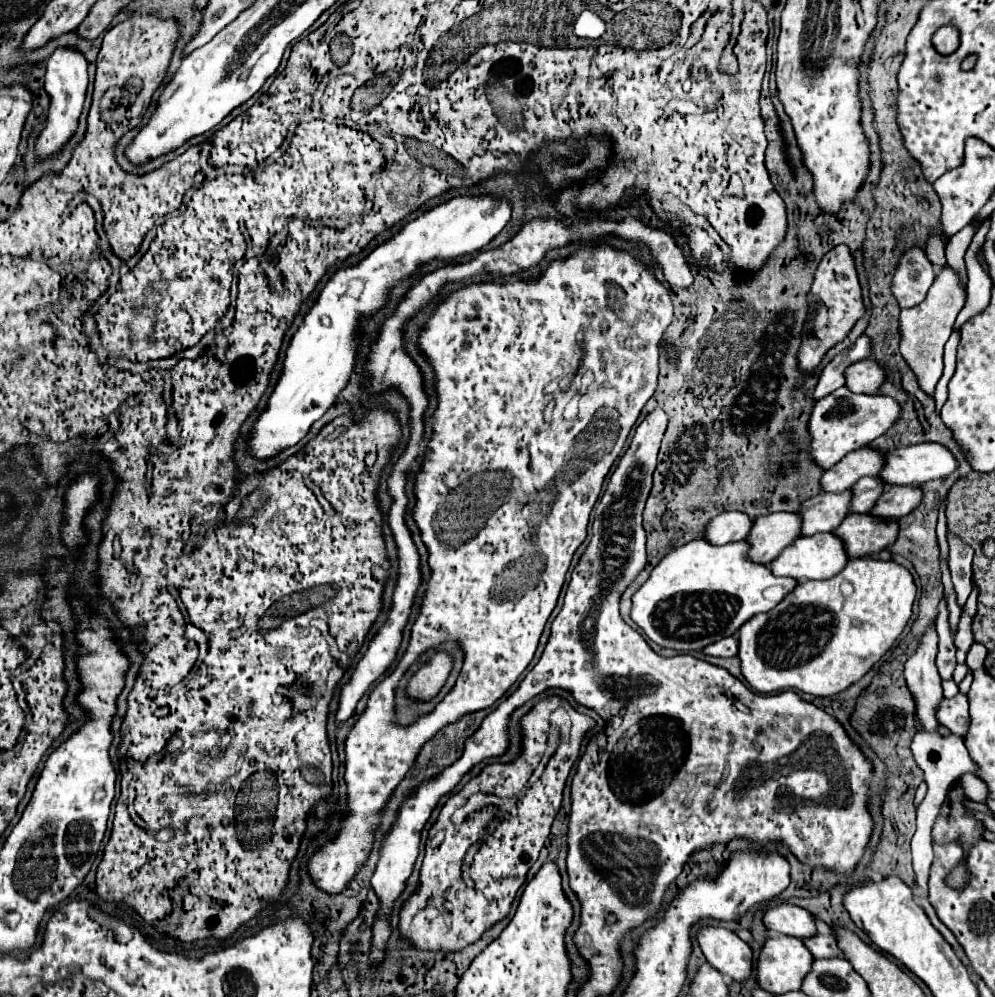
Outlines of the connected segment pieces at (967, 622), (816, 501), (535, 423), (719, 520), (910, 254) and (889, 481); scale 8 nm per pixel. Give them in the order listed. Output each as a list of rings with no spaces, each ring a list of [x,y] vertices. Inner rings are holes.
[[[972,581],[972,591],[961,611],[961,619],[959,619],[959,625],[957,625],[957,631],[955,631],[955,647],[957,647],[957,661],[959,663],[965,663],[965,657],[967,657],[967,651],[973,643],[973,637],[971,637],[971,621],[973,621],[973,615],[977,611],[977,598],[979,595],[979,589]]]
[[[851,491],[843,493],[819,493],[817,497],[807,499],[803,507],[799,507],[799,515],[803,519],[801,537],[809,537],[821,531],[833,531],[847,517],[851,503]]]
[[[597,245],[597,247],[583,247],[577,249],[575,253],[571,253],[565,259],[557,259],[551,261],[549,267],[531,279],[525,281],[511,281],[511,283],[495,283],[495,282],[474,282],[469,284],[459,291],[449,293],[435,309],[433,315],[427,319],[425,327],[419,333],[417,339],[417,349],[423,353],[423,357],[427,359],[427,363],[431,365],[433,373],[435,373],[435,393],[437,393],[437,409],[433,413],[433,423],[431,423],[431,431],[433,435],[429,437],[429,441],[425,443],[425,457],[421,463],[421,469],[417,471],[417,479],[415,479],[415,487],[413,487],[413,495],[415,495],[415,505],[411,509],[415,525],[421,533],[421,541],[425,543],[427,551],[429,551],[429,567],[431,567],[431,579],[427,581],[427,591],[423,595],[421,601],[421,609],[415,617],[415,623],[411,627],[411,639],[409,639],[409,647],[405,651],[405,655],[397,661],[397,667],[391,675],[387,675],[369,695],[367,707],[363,711],[363,715],[355,721],[353,729],[349,731],[349,735],[345,737],[345,785],[347,785],[347,807],[345,807],[345,817],[339,825],[337,837],[329,843],[323,843],[319,847],[319,851],[307,861],[307,873],[313,881],[313,885],[317,889],[321,889],[323,893],[329,895],[339,895],[343,893],[349,883],[355,879],[357,871],[367,863],[369,853],[373,849],[375,843],[375,833],[381,827],[381,813],[387,807],[393,791],[397,789],[397,785],[405,779],[407,771],[413,767],[421,747],[433,739],[433,735],[437,735],[437,731],[441,731],[443,727],[457,723],[461,717],[475,713],[475,711],[483,711],[489,709],[495,701],[499,701],[507,689],[517,681],[517,677],[527,669],[527,665],[531,663],[537,645],[539,645],[539,637],[545,629],[545,623],[549,619],[549,615],[553,613],[561,587],[565,583],[565,575],[567,569],[571,565],[573,553],[577,551],[577,547],[585,541],[587,537],[587,523],[589,523],[589,515],[591,509],[599,497],[603,479],[607,477],[611,465],[615,463],[615,459],[619,457],[623,443],[627,441],[627,435],[631,431],[631,427],[635,425],[641,409],[645,407],[645,403],[653,397],[655,387],[657,387],[657,375],[659,375],[659,341],[665,333],[665,329],[669,327],[669,323],[673,321],[673,303],[671,303],[671,293],[667,291],[667,287],[663,287],[653,269],[649,265],[645,265],[635,253],[629,251],[617,251],[609,245]],[[565,345],[581,345],[585,351],[585,361],[581,365],[581,369],[577,371],[571,387],[563,393],[563,399],[557,401],[555,409],[553,409],[553,423],[547,423],[543,419],[543,411],[547,407],[547,403],[551,401],[551,395],[545,395],[543,389],[554,380],[561,381],[564,372],[557,372],[559,363],[563,361],[563,353],[565,353]],[[439,537],[471,537],[465,543],[455,543],[455,545],[445,545]],[[448,641],[456,641],[462,651],[465,651],[465,663],[463,663],[463,671],[459,673],[459,681],[455,683],[455,687],[451,689],[451,693],[435,707],[433,713],[421,717],[415,725],[411,727],[397,727],[393,725],[393,691],[401,679],[401,675],[407,671],[407,667],[429,647],[437,647]]]
[[[725,511],[715,515],[711,523],[707,523],[703,539],[707,539],[711,545],[725,545],[733,541],[743,541],[747,533],[751,531],[753,521],[739,511]]]
[[[921,247],[907,249],[893,273],[891,293],[895,295],[899,309],[909,309],[919,305],[925,297],[935,279],[935,269],[925,257]]]
[[[921,443],[887,451],[883,471],[877,477],[885,485],[919,485],[931,479],[943,479],[955,467],[955,457],[943,445]]]

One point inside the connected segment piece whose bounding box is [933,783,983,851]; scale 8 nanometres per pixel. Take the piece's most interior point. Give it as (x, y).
(953, 824)

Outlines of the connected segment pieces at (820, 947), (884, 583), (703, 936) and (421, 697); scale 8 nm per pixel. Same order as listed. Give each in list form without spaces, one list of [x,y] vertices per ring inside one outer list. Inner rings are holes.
[[[815,933],[811,939],[803,939],[803,943],[807,945],[807,949],[811,951],[811,955],[815,959],[819,957],[839,957],[839,947],[835,943],[835,937],[831,935],[821,935],[821,933]]]
[[[869,557],[851,559],[847,567],[825,581],[803,581],[777,607],[753,615],[739,627],[741,675],[759,693],[797,689],[815,697],[831,697],[859,681],[895,643],[905,629],[917,589],[911,573],[893,561],[875,561]]]
[[[703,927],[695,935],[699,949],[703,951],[709,965],[719,973],[735,981],[745,981],[751,973],[753,953],[745,941],[741,941],[733,931],[723,927]]]
[[[445,651],[435,653],[425,661],[417,673],[407,683],[407,697],[415,701],[431,701],[443,689],[449,673],[453,669],[453,657]]]

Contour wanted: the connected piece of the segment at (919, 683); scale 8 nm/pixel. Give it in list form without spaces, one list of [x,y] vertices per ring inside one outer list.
[[[929,625],[915,653],[905,663],[905,681],[909,691],[913,691],[917,715],[921,719],[923,731],[927,733],[935,733],[941,727],[935,717],[935,709],[943,699],[941,677],[935,667],[935,655],[937,655],[937,631],[935,625]]]

